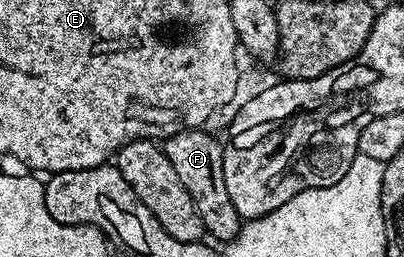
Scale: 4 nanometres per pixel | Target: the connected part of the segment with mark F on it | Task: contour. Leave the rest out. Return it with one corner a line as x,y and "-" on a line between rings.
203,129
178,131
166,139
162,148
177,172
181,185
189,189
189,197
193,197
193,205
201,217
206,234
215,239
230,241
239,235
241,220
237,209
233,209
233,201
229,201
229,189
225,189
223,143
205,132

